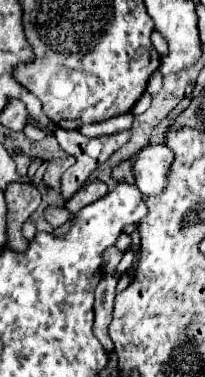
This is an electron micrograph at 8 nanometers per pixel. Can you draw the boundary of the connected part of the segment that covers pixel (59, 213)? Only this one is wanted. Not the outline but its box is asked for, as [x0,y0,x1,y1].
[44,206,70,226]

